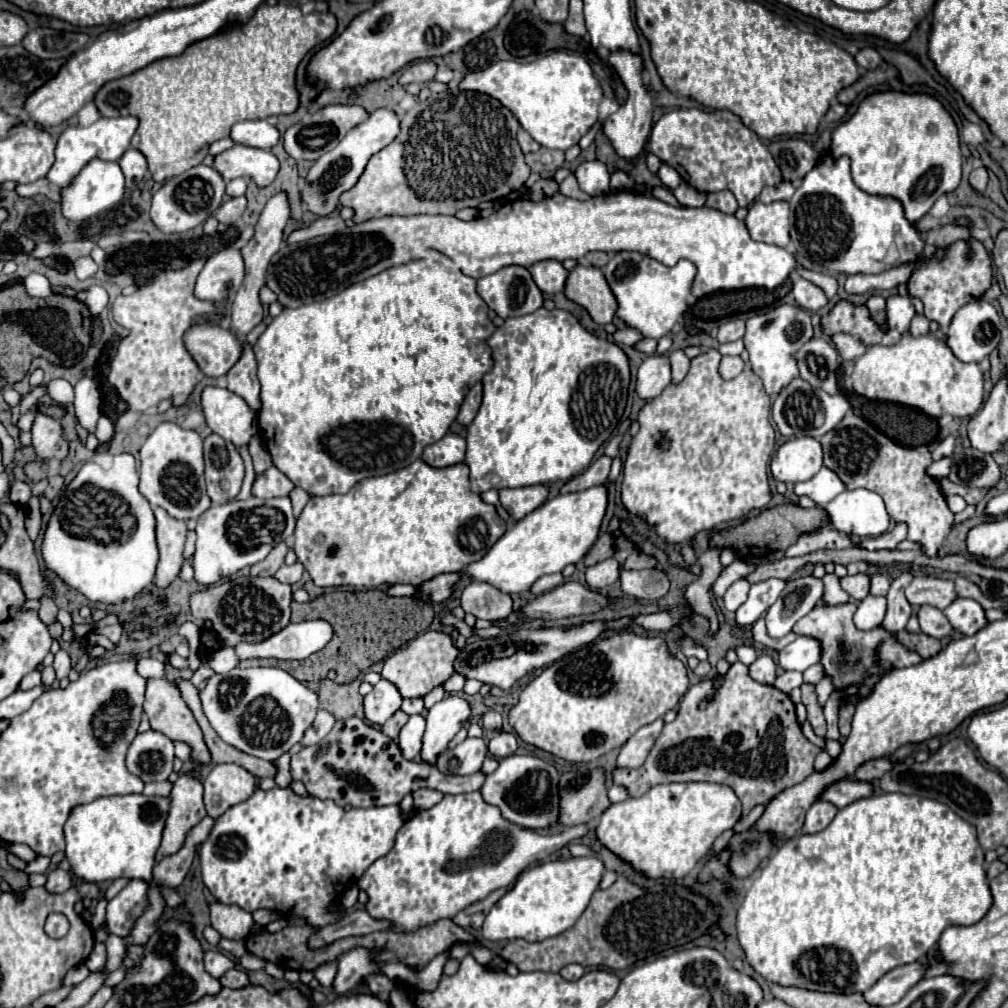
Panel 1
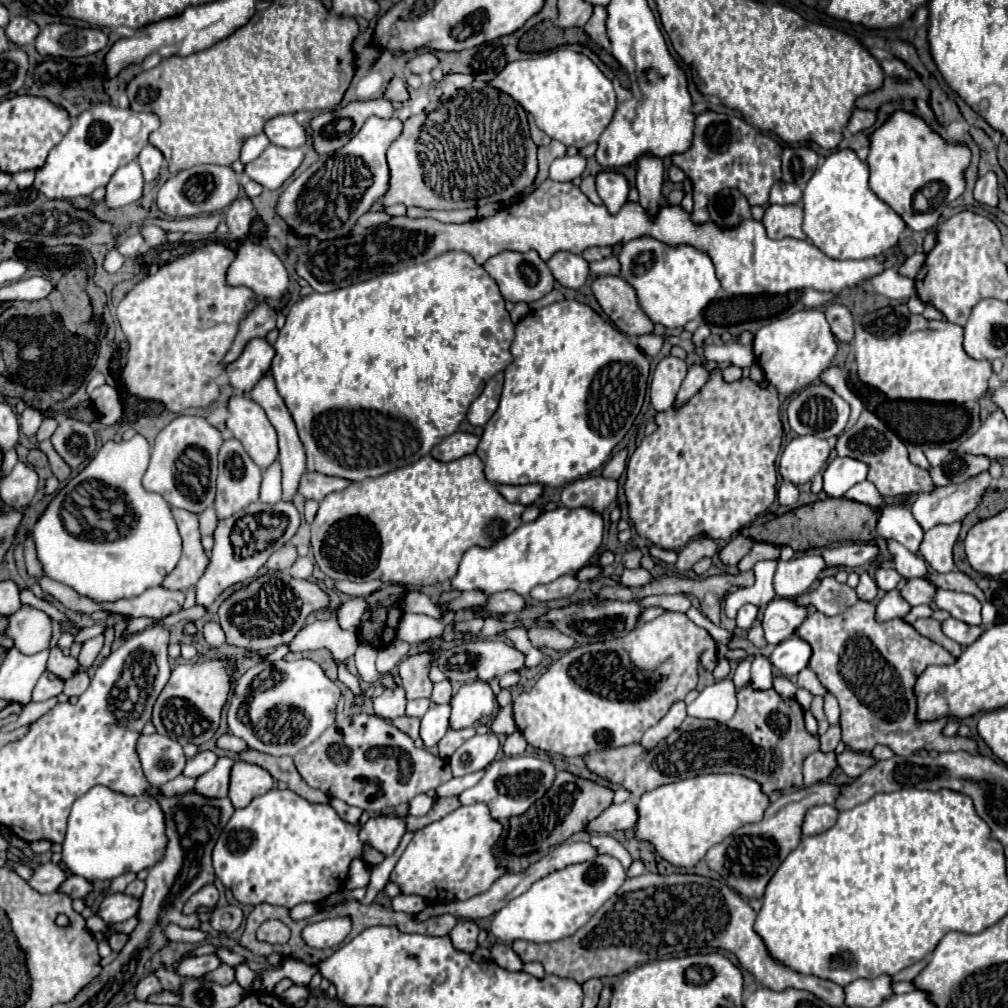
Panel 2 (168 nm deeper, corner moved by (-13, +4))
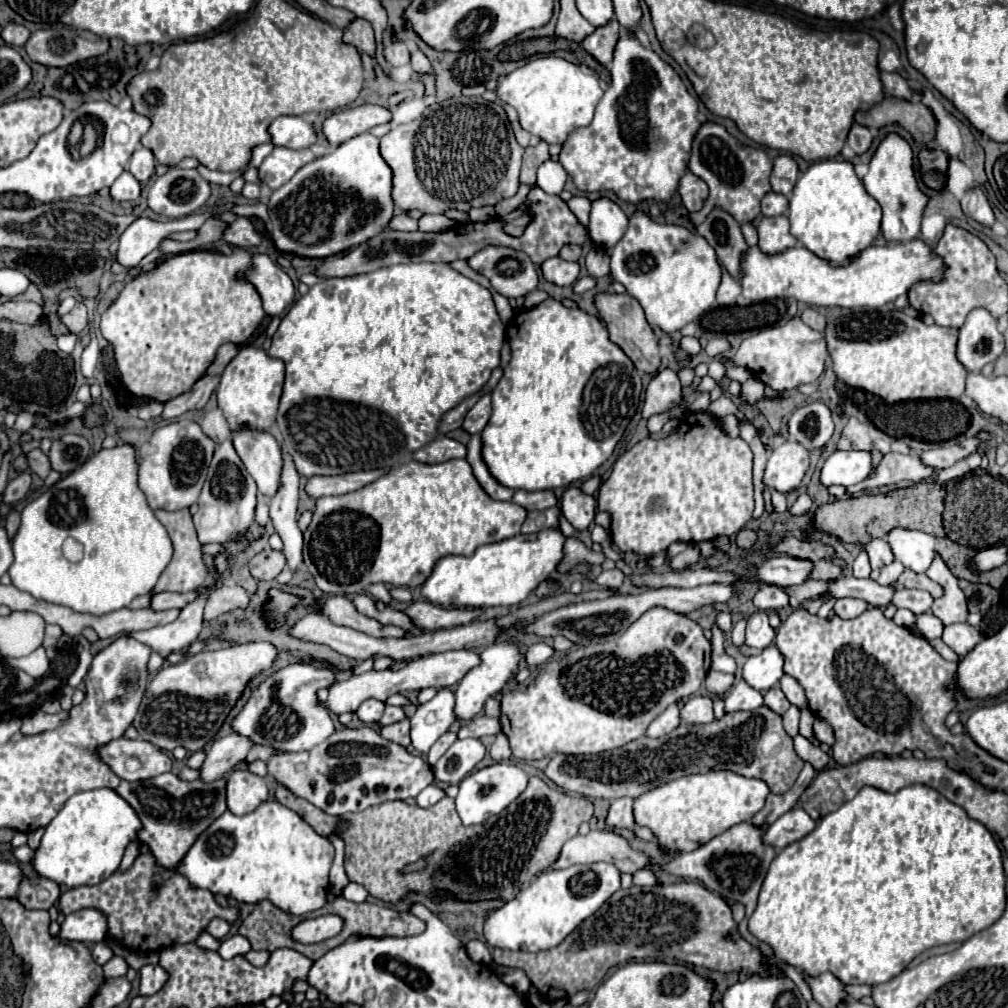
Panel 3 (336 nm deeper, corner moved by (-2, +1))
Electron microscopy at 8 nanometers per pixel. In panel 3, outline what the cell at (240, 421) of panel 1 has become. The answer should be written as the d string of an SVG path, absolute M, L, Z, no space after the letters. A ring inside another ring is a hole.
M243 425L241 429L231 431L231 441L245 469L255 479L259 493L273 497L279 487L279 473L283 465L281 445L277 439L267 431Z

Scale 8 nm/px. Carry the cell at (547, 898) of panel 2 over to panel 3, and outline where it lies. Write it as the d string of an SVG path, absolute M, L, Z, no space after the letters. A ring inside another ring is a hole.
M611 863L573 865L541 873L533 883L523 887L515 899L507 901L485 919L485 939L491 947L511 951L545 951L559 945L583 919L593 915L621 887L619 871Z

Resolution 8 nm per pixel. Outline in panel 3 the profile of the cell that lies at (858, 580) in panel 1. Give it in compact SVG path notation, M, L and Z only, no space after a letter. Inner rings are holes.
M843 597L843 599L837 599L835 605L833 605L833 613L837 613L839 617L857 617L861 615L869 605L861 599L855 599L855 597Z

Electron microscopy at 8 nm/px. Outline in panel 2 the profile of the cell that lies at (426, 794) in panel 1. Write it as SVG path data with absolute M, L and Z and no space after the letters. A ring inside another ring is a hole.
M504 756L486 768L484 776L474 788L468 788L460 794L460 802L462 804L484 802L492 818L506 820L510 816L524 814L538 798L542 798L546 790L552 786L554 776L556 776L556 768L546 758L538 758L538 756L510 756L508 758Z

